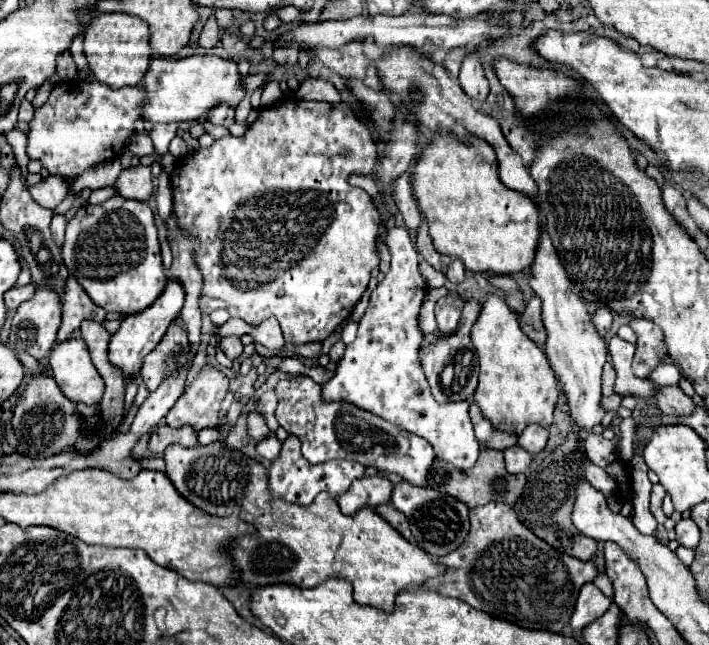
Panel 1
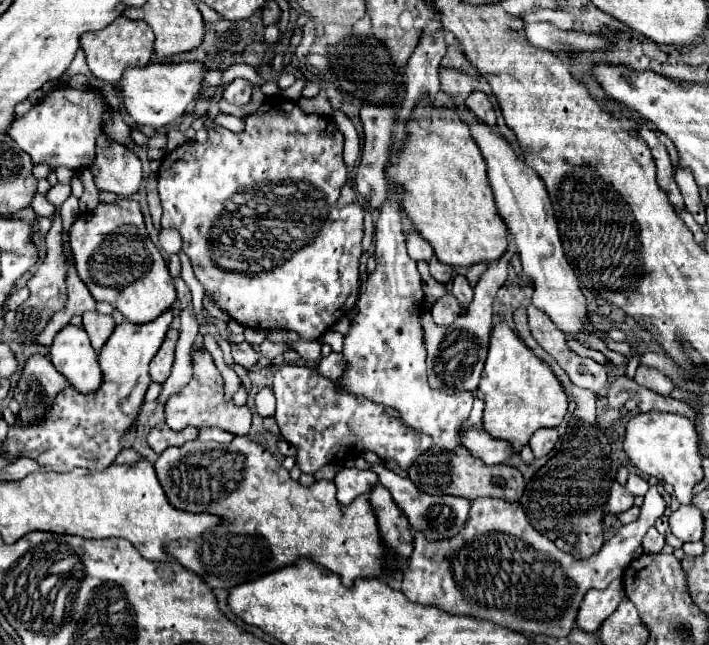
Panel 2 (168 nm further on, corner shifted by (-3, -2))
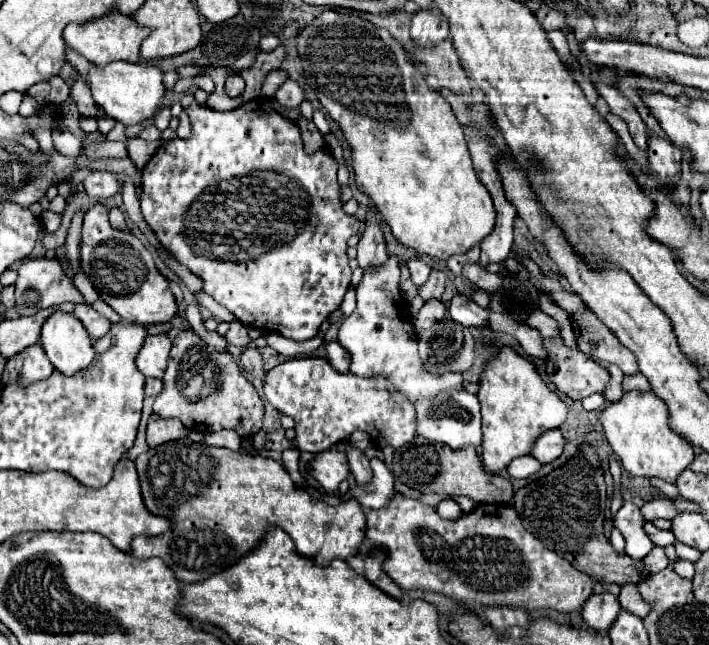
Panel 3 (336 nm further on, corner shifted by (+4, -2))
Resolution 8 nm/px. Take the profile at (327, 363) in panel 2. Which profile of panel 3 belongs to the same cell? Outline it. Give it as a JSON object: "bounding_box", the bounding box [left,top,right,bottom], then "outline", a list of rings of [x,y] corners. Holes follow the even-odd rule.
{"bounding_box":[326,340,350,372],"outline":[[[332,340],[326,342],[326,360],[330,362],[330,366],[336,372],[348,372],[348,364],[350,364],[350,354],[346,348],[340,346],[340,342]]]}

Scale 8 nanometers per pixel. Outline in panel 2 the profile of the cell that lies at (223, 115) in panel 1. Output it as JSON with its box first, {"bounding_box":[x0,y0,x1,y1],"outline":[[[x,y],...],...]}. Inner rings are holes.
{"bounding_box":[223,80,253,106],"outline":[[[233,80],[225,92],[223,92],[223,98],[229,102],[229,104],[235,104],[235,106],[245,106],[249,104],[251,100],[251,90],[253,90],[253,84],[249,80]]]}

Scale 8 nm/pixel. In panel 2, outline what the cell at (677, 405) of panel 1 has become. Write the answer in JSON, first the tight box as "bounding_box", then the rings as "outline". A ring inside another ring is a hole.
{"bounding_box":[633,364,675,396],"outline":[[[639,364],[637,372],[635,372],[635,378],[633,378],[637,384],[657,392],[657,394],[663,394],[663,396],[669,396],[669,392],[675,388],[675,384],[671,382],[669,376],[665,376],[663,372],[655,370],[655,368],[649,368],[645,364]]]}

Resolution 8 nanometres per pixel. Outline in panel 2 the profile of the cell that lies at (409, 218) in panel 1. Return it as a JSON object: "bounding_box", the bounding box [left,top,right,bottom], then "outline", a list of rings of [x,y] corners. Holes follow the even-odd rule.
{"bounding_box":[407,234,433,262],"outline":[[[409,234],[407,236],[407,250],[409,250],[409,256],[415,260],[415,262],[429,262],[433,258],[433,250],[431,246],[417,234]]]}

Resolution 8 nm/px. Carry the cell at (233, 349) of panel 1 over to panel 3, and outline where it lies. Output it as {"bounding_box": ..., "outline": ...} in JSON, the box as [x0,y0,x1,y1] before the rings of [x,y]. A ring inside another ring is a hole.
{"bounding_box":[242,348,264,378],"outline":[[[246,348],[242,352],[242,366],[248,374],[256,376],[256,378],[262,378],[264,376],[264,362],[262,362],[262,356],[258,352],[258,348]]]}

